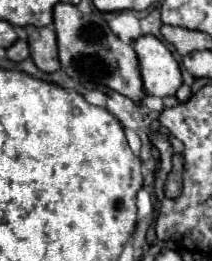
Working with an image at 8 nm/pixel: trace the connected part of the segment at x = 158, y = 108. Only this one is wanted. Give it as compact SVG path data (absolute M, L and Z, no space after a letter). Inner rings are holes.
M146 94L143 102L137 105L143 105L143 107L147 107L147 109L149 109L149 117L151 117L153 121L159 118L161 112L164 109L163 99L149 94ZM155 115L157 115L157 119L155 119Z

